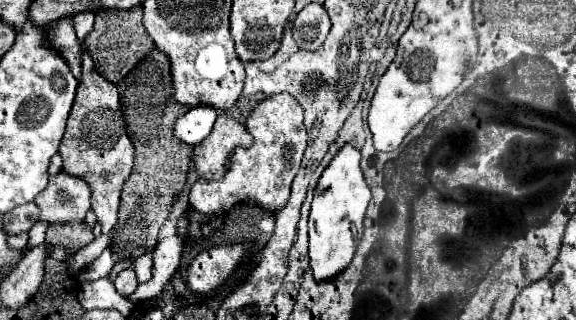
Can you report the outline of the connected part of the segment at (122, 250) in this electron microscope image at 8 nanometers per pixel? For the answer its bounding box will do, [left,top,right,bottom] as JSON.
[111,47,191,259]

